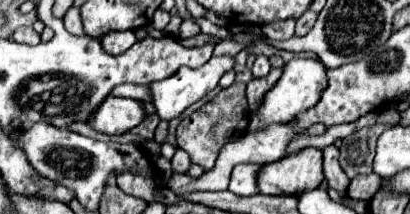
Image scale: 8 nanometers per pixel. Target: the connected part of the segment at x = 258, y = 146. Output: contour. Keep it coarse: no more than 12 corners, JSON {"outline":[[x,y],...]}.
{"outline":[[290,124],[244,134],[222,146],[200,178],[172,174],[176,194],[228,190],[238,164],[270,164],[296,136],[324,134],[324,124]]}

